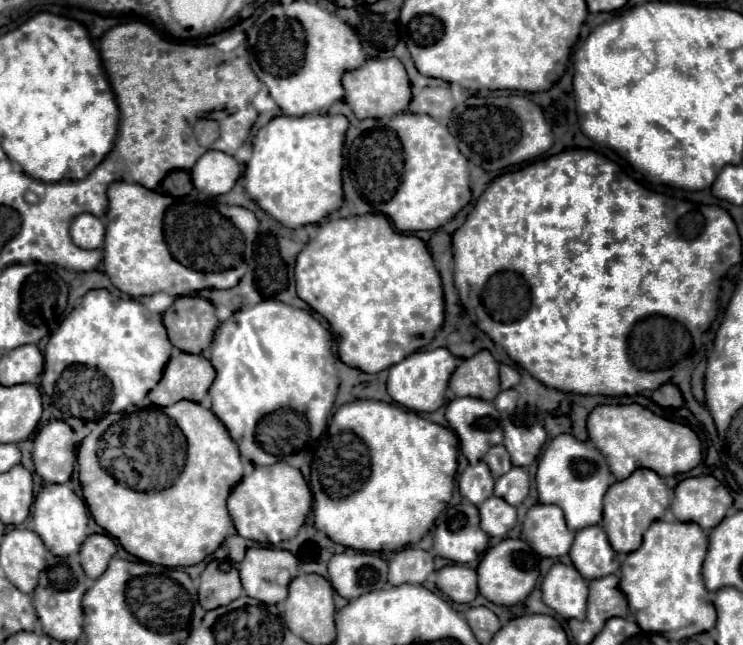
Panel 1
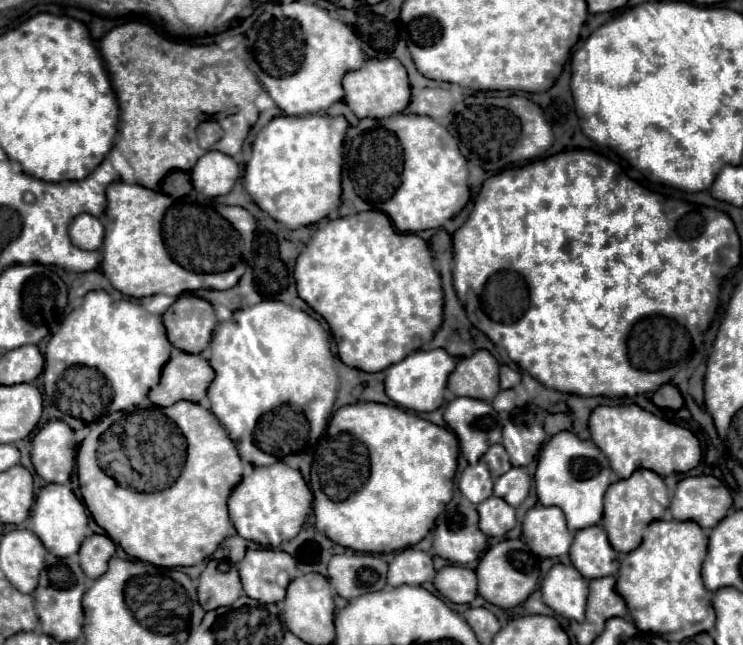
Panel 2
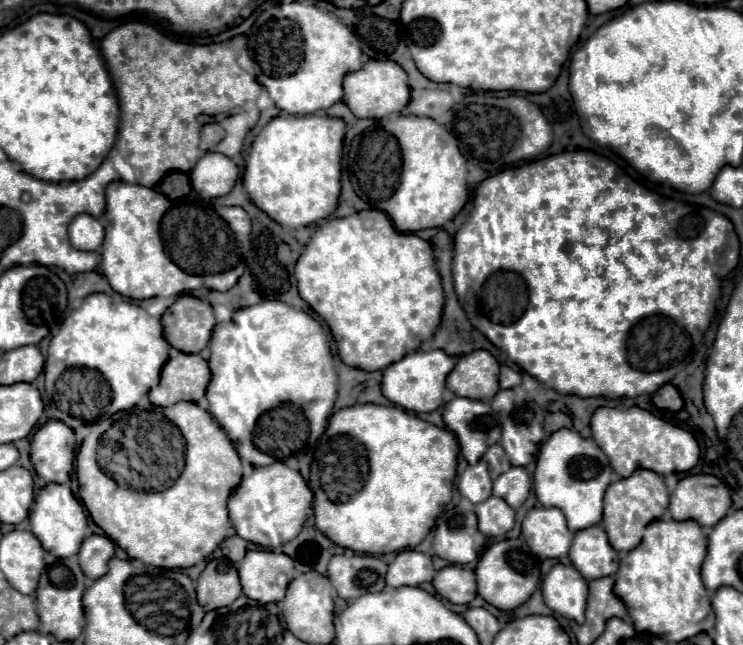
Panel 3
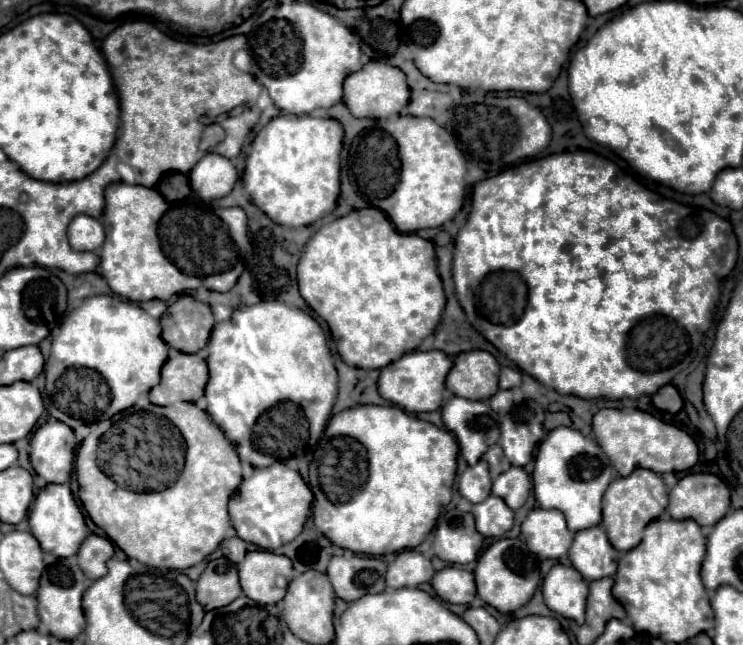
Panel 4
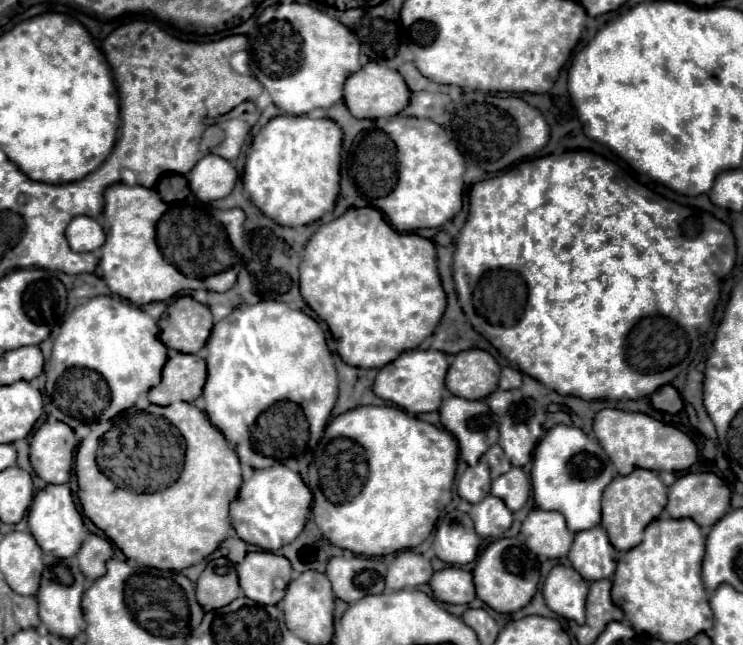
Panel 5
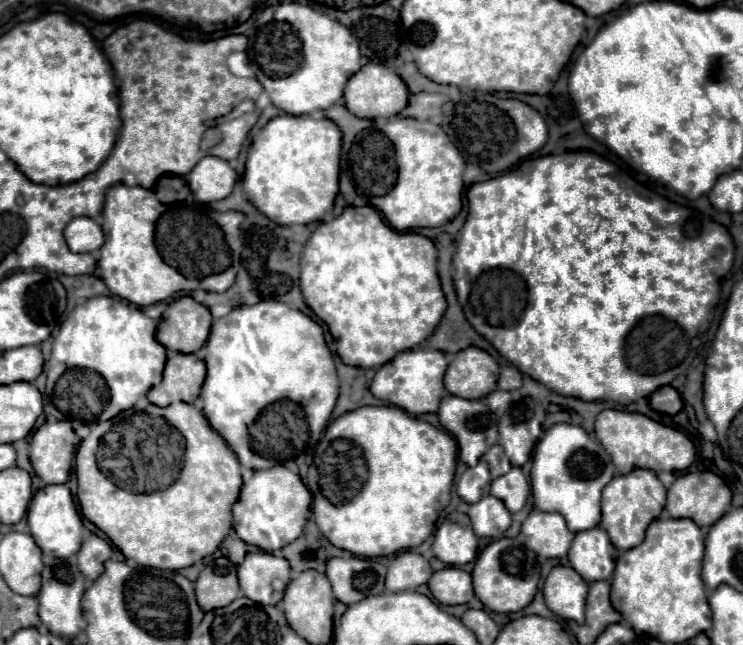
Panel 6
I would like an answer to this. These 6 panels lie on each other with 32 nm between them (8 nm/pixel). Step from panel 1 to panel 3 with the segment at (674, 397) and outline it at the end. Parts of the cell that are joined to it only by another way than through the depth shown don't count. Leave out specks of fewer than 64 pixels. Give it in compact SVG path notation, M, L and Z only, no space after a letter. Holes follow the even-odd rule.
M664 384L654 396L652 396L652 402L662 408L662 410L672 410L672 412L678 412L682 406L684 406L684 400L680 396L680 392L672 386L672 384Z

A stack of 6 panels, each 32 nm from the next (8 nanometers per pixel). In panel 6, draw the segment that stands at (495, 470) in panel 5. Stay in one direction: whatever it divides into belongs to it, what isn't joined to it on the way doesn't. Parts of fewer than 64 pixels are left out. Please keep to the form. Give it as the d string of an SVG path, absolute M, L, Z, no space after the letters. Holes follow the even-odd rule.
M494 444L492 448L488 448L488 452L484 454L484 460L486 460L488 466L490 466L492 478L502 476L502 474L506 474L506 472L512 468L512 466L510 466L510 460L506 458L504 450L502 450L498 444Z

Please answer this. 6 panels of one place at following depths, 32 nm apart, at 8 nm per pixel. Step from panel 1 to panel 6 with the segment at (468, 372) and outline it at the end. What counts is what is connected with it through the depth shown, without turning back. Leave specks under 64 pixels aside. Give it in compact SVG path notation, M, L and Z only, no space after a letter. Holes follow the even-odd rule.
M472 346L454 356L446 370L444 386L454 396L478 400L496 390L498 372L500 366L488 352Z

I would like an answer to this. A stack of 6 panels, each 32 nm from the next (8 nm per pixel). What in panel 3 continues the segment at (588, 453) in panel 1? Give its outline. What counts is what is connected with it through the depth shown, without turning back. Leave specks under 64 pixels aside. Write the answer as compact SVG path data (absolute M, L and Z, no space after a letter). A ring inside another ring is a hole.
M562 428L540 446L534 472L534 490L542 506L560 508L566 516L568 530L578 532L600 524L602 496L614 478L616 476L606 454L592 438L582 438L576 430Z

